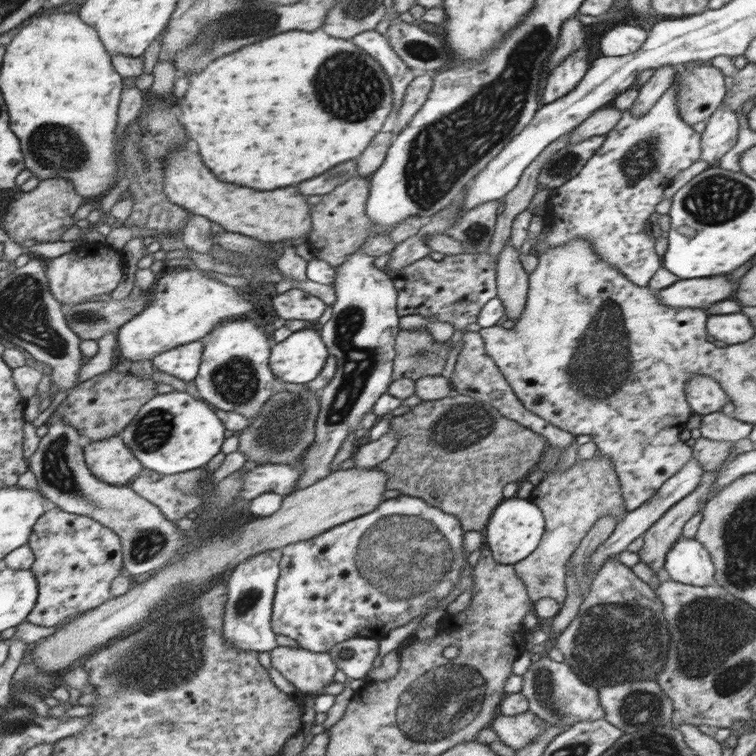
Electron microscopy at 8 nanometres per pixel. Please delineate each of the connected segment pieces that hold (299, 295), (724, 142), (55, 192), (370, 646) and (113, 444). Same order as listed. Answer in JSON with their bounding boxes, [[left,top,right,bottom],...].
[[271,288,326,322],[700,106,738,166],[3,178,86,244],[328,637,377,680],[85,435,143,485]]

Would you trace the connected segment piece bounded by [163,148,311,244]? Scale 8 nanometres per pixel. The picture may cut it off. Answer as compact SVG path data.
M183 148L171 156L171 160L164 160L164 192L168 200L178 204L181 208L187 209L192 214L207 217L211 222L219 224L223 230L248 236L264 243L282 242L287 243L305 237L311 230L309 211L311 205L305 201L305 196L297 192L295 186L291 188L279 188L271 192L257 192L251 188L241 188L233 184L223 184L219 182L199 160L197 152L191 148Z

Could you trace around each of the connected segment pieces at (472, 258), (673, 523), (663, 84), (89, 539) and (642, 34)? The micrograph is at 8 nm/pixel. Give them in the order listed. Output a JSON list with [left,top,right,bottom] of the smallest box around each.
[[392,253,497,330],[637,471,717,574],[627,65,676,116],[29,505,125,627],[599,25,647,57]]

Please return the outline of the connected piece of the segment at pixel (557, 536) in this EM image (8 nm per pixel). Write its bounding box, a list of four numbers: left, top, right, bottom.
[512,450,626,606]

